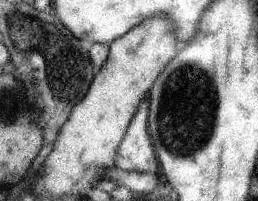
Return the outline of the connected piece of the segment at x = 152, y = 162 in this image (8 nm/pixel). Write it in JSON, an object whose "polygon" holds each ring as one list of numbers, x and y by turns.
{"polygon":[[145,100,139,104,138,110,126,128,122,142,119,143,115,166,121,170,140,173,159,172,153,145,147,132,147,104]]}

